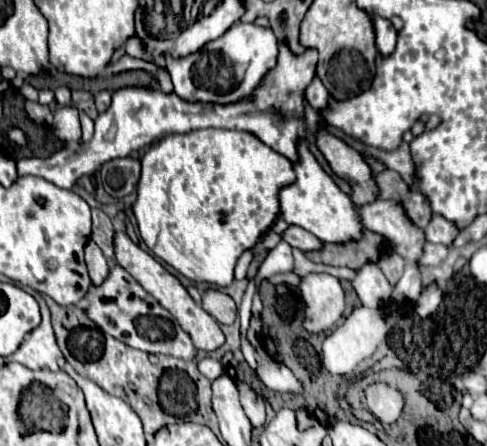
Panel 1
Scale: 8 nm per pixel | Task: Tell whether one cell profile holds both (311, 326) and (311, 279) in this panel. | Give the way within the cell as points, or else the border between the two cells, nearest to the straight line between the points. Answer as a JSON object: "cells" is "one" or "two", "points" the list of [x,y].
{"cells":"one","points":[[314,325]]}

